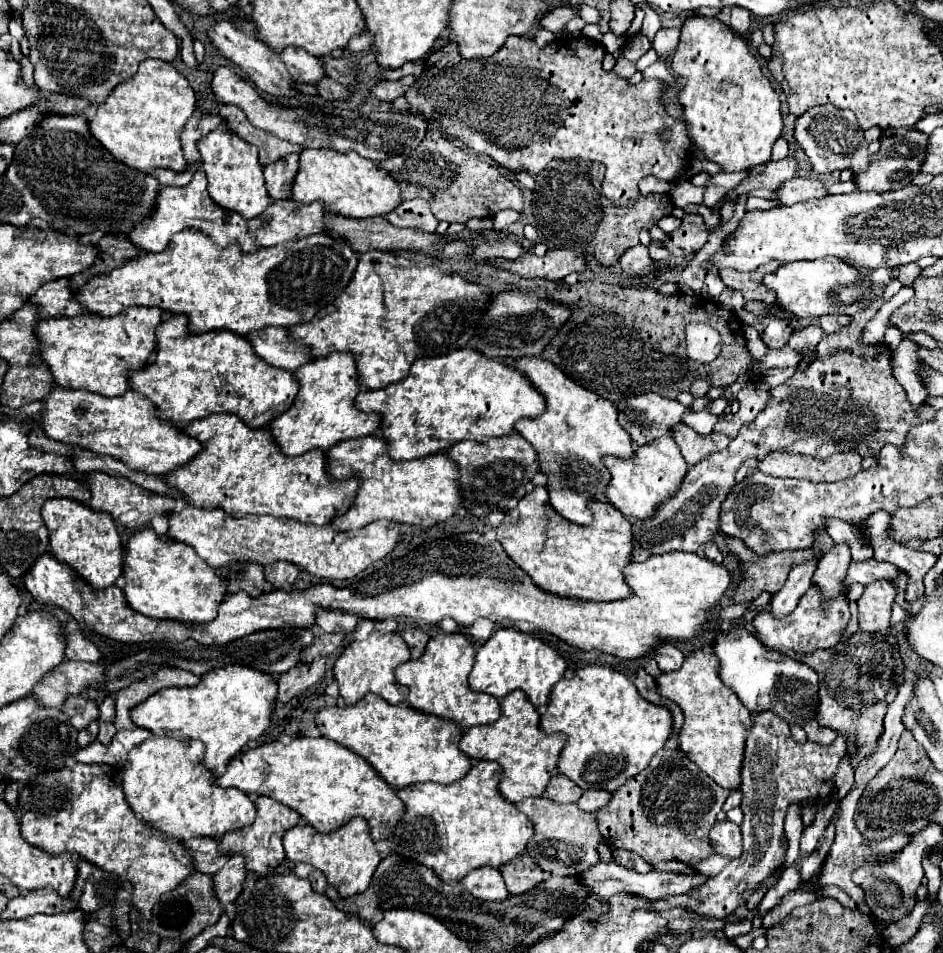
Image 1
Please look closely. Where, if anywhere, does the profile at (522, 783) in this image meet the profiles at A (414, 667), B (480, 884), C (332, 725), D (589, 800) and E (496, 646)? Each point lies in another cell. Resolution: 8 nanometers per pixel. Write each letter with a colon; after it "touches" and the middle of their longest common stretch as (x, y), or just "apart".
A: touches (488, 723)
B: apart
C: touches (464, 752)
D: apart
E: touches (525, 695)

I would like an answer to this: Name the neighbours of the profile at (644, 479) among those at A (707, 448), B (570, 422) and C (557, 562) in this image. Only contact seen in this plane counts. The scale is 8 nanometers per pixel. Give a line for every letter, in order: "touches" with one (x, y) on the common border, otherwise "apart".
A: touches (680, 450)
B: touches (615, 457)
C: touches (616, 508)

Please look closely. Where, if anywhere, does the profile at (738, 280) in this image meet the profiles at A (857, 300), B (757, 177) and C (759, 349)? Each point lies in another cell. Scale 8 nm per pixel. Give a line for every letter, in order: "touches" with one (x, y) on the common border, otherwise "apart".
A: touches (769, 288)
B: apart
C: apart

